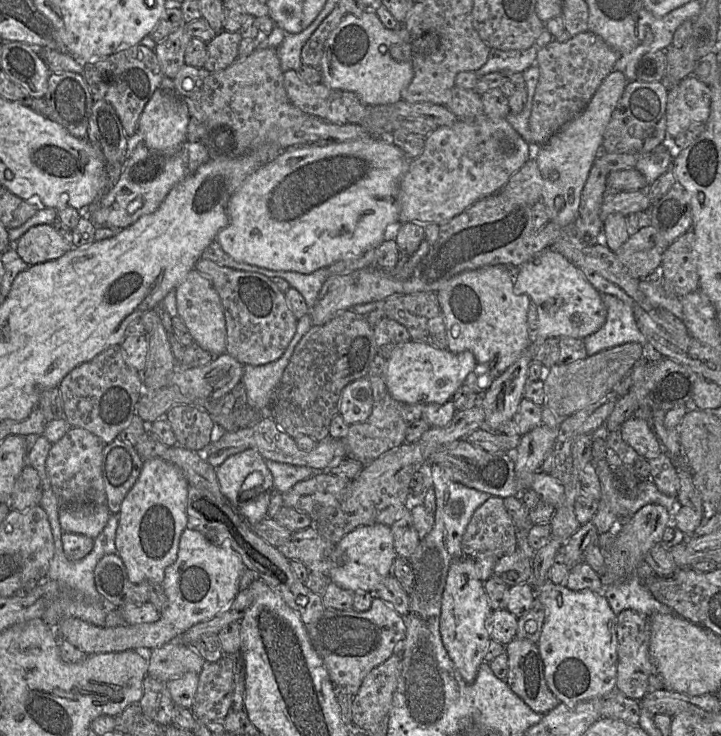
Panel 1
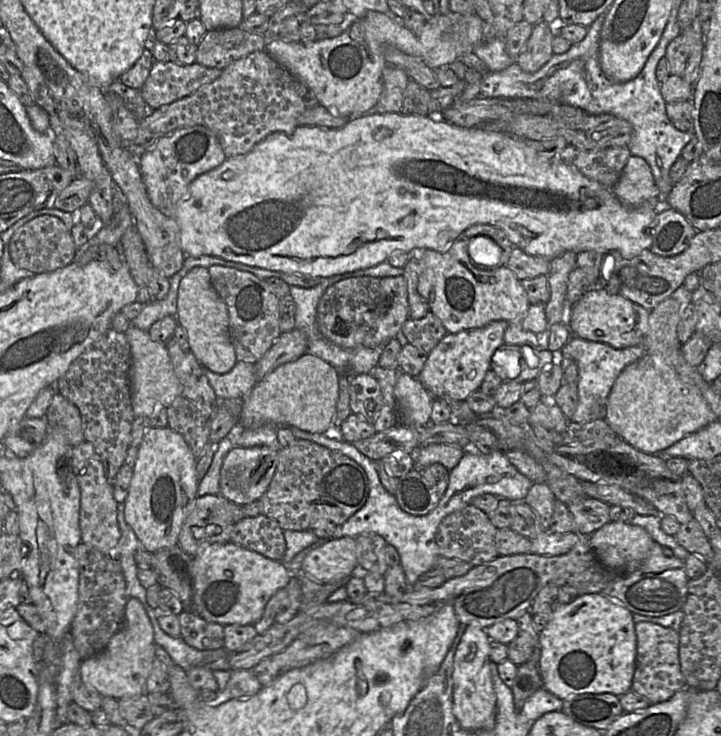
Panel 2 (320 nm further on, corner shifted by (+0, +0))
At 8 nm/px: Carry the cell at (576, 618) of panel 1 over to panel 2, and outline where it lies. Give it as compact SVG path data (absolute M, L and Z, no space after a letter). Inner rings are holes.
M584 594L568 604L555 604L551 620L539 633L541 649L539 672L542 688L561 700L585 693L611 693L619 697L631 690L635 671L636 643L633 613L603 595Z

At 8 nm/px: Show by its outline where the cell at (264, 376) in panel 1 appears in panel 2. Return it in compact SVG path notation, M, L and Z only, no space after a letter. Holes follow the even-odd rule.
M236 362L228 373L222 375L204 367L203 372L220 400L244 399L257 383L254 364L245 362Z

